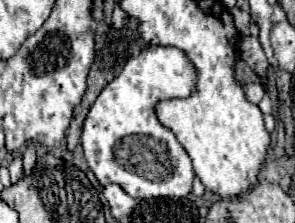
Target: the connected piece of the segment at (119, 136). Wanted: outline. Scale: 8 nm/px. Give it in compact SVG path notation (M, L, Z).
M156 46L146 48L138 56L132 56L122 72L106 84L106 88L98 94L96 102L92 104L90 112L86 114L84 128L82 128L82 148L84 158L90 166L90 170L96 174L98 182L102 186L108 186L110 182L120 184L130 196L134 198L184 198L192 190L194 170L192 160L188 152L182 148L182 144L176 140L174 132L170 128L164 128L154 114L154 106L162 100L170 98L188 98L196 90L196 68L180 52L180 48L168 48L168 46Z

